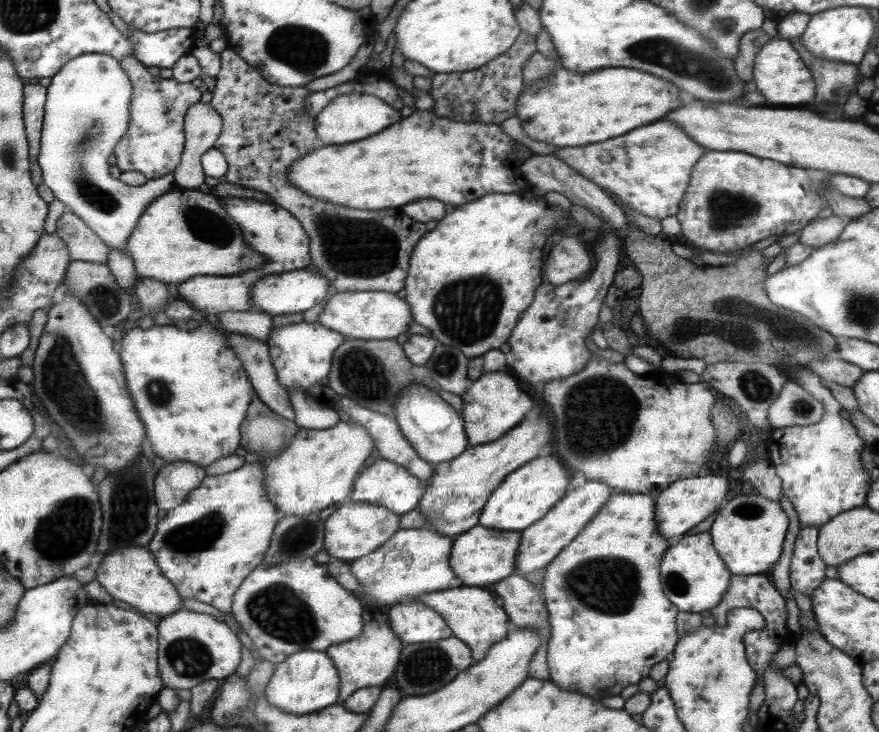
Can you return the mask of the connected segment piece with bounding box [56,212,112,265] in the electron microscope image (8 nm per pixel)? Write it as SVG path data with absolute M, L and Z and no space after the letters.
M63 213L56 231L69 243L73 261L110 264L112 247L78 214Z

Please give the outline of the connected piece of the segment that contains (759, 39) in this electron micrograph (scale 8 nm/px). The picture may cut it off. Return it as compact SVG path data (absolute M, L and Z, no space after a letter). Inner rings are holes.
M762 28L748 30L746 34L742 34L738 54L733 62L738 64L738 74L742 74L742 78L746 78L746 82L752 80L754 58L770 39L771 37Z

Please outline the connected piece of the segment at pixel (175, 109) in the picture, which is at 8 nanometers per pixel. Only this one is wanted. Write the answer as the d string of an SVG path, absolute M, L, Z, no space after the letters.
M130 55L121 59L122 67L129 74L134 92L130 105L129 132L117 146L118 165L123 172L139 172L146 180L154 180L173 173L181 164L185 150L185 114L193 104L201 101L202 93L191 82L164 79L148 72L144 63Z

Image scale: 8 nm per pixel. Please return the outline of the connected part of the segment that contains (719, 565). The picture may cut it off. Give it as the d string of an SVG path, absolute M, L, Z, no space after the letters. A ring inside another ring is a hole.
M709 531L676 539L662 557L660 565L662 590L668 600L682 612L702 612L721 604L722 596L729 592L730 570L713 546Z

